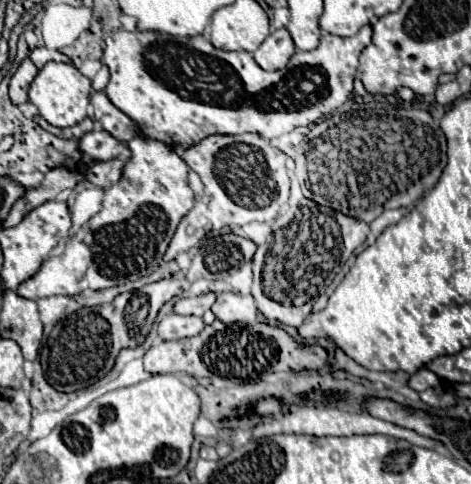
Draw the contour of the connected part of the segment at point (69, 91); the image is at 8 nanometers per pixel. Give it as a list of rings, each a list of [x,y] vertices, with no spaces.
[[[47,62],[35,76],[35,80],[29,86],[29,100],[37,106],[39,114],[51,124],[59,128],[69,128],[79,124],[87,116],[91,96],[91,80],[83,76],[75,66],[65,62]]]

